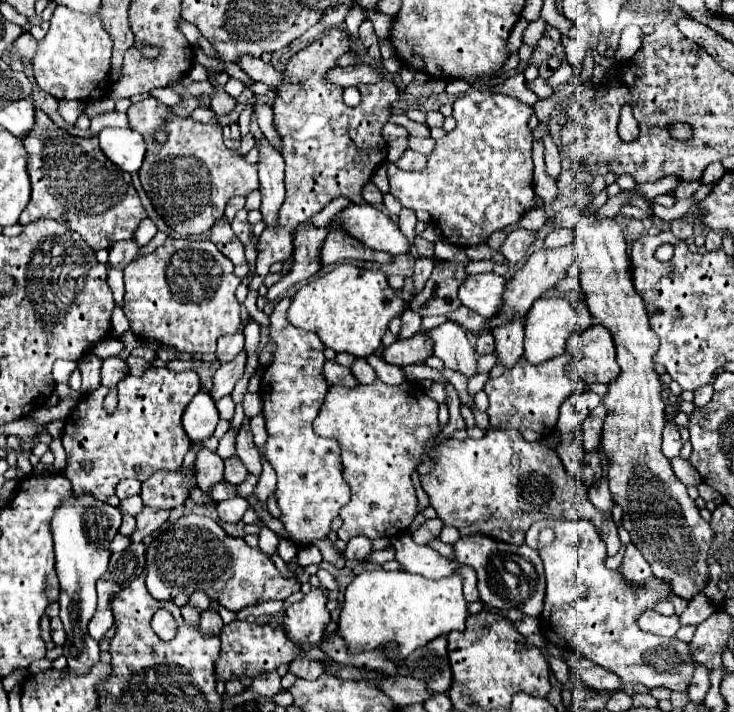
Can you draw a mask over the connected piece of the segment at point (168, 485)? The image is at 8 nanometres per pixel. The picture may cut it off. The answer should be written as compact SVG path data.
M194 468L190 472L158 470L146 482L142 482L142 500L152 508L176 508L182 506L190 492L198 486Z

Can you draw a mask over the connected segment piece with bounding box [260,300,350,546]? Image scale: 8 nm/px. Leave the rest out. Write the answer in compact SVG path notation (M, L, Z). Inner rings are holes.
M280 300L270 316L270 336L276 342L274 360L262 374L260 384L260 396L264 404L264 418L266 418L266 430L268 430L268 442L264 444L264 454L272 468L278 474L278 508L280 508L280 522L284 524L284 530L288 532L288 540L310 546L314 540L324 540L330 534L330 522L338 516L340 508L350 500L350 488L342 476L342 462L340 462L340 444L334 438L322 438L314 432L312 424L314 418L320 412L320 406L330 390L330 384L322 376L322 366L326 362L324 358L324 344L314 332L300 330L292 326L286 320L286 306L290 300Z

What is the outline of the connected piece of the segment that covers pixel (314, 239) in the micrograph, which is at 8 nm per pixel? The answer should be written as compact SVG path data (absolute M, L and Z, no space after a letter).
M308 222L300 224L294 234L294 266L292 270L282 276L272 288L268 288L266 300L276 300L284 290L300 280L308 280L314 276L322 266L318 266L318 246L322 246L322 238L326 238L326 228L316 228Z

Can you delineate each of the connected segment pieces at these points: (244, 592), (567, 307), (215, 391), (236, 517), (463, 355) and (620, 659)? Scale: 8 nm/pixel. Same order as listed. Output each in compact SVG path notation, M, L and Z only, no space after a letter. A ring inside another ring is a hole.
M196 514L182 516L148 546L146 586L160 600L172 600L180 592L204 590L232 612L264 600L286 600L300 590L300 582L280 576L274 562L260 548L250 548L242 538L228 536L212 518Z
M538 298L534 302L534 306L530 308L528 316L526 316L526 336L524 336L524 358L532 364L540 364L548 358L556 358L560 354L566 352L566 344L568 338L574 332L582 332L586 328L592 326L592 318L588 314L588 308L582 306L582 310L578 310L576 306L572 306L566 298Z
M240 352L234 360L222 364L216 372L214 372L214 388L210 390L210 396L214 400L220 400L224 396L230 396L234 390L234 384L240 380L240 376L244 374L244 366L246 366L246 354Z
M234 496L234 498L228 498L228 500L222 500L218 502L216 510L218 510L218 516L222 522L240 522L244 512L248 510L248 500L242 498L242 496Z
M448 320L442 326L428 330L428 334L434 340L434 356L438 356L446 368L452 368L468 378L478 374L476 348L470 344L460 324Z
M550 518L538 520L526 532L526 544L540 554L544 562L544 570L546 570L546 598L544 598L544 610L540 616L540 632L544 634L548 642L562 648L572 646L578 654L582 654L590 662L606 668L608 672L618 674L624 684L640 682L646 688L664 686L672 692L682 692L682 694L688 690L694 668L696 668L690 646L686 642L680 642L678 638L662 638L662 636L646 634L638 628L638 622L636 622L638 616L644 614L644 610L654 610L658 602L670 600L674 596L670 582L650 576L646 582L630 584L618 570L606 568L604 564L608 558L606 544L602 542L596 526L588 520L576 520L576 522L568 522L568 520L560 522L560 520L550 520ZM546 528L552 530L550 542L542 542L540 538L542 530Z

